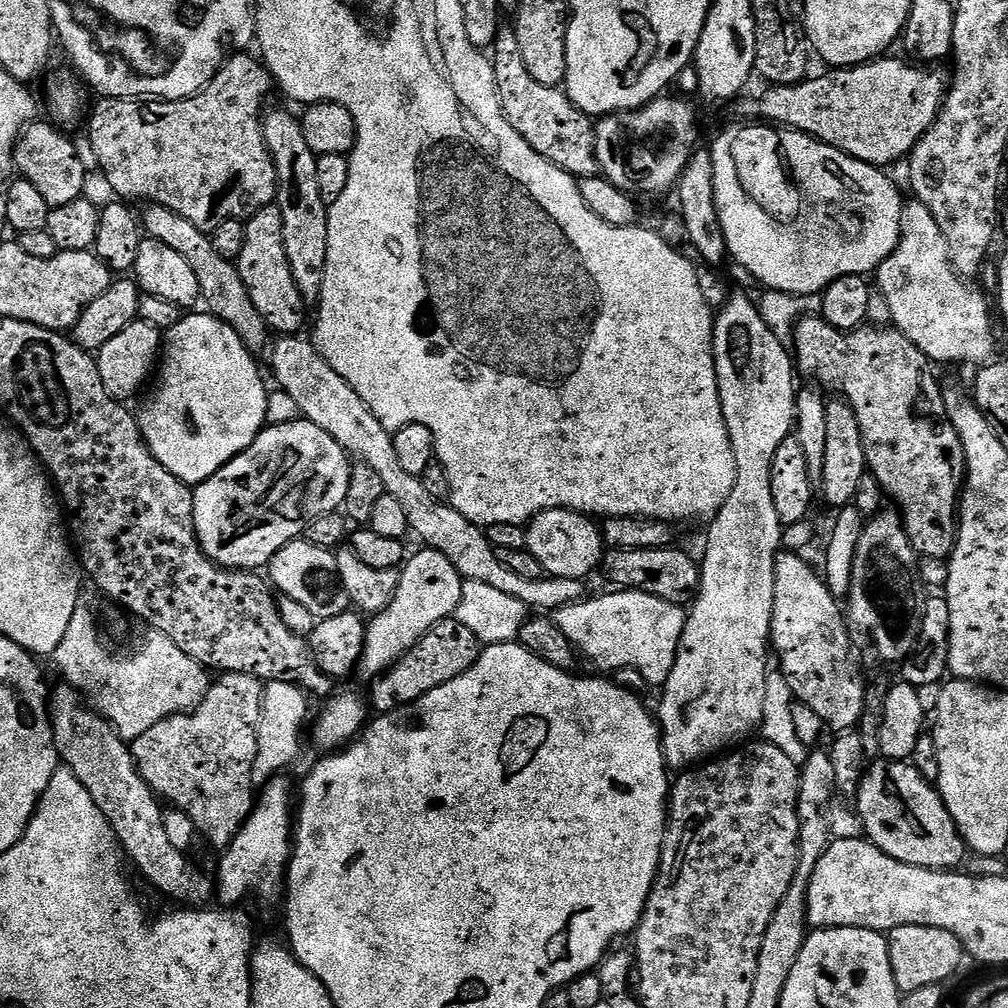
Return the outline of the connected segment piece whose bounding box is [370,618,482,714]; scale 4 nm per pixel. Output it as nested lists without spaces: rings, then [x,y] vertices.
[[[455,618],[444,620],[431,628],[393,668],[371,681],[371,707],[383,714],[413,704],[418,698],[430,694],[430,690],[438,690],[438,686],[446,686],[446,682],[454,682],[454,678],[466,674],[466,670],[478,662],[481,651],[482,643],[469,627]]]

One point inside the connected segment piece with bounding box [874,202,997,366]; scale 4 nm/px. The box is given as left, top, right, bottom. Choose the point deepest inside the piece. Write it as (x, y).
(930, 303)

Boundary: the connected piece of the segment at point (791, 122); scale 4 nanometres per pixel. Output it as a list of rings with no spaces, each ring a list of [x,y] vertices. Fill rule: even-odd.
[[[888,59],[869,60],[867,64],[856,64],[852,68],[828,70],[825,76],[820,76],[817,80],[805,78],[798,84],[769,87],[764,100],[756,104],[756,112],[760,115],[757,117],[773,125],[784,124],[780,126],[788,130],[805,132],[807,136],[834,146],[839,152],[845,152],[847,156],[853,156],[867,164],[889,166],[895,160],[903,161],[911,153],[912,147],[926,134],[926,130],[932,128],[936,115],[940,113],[940,105],[946,95],[946,80],[938,73],[931,72],[928,69],[931,67]]]

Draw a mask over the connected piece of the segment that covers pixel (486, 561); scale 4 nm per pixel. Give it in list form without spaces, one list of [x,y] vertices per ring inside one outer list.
[[[300,334],[280,336],[277,339],[277,344],[275,341],[271,345],[272,376],[276,379],[275,387],[290,398],[294,398],[294,406],[303,419],[314,422],[314,426],[318,426],[321,430],[326,430],[326,434],[330,434],[330,438],[334,438],[334,442],[338,442],[338,446],[342,446],[345,452],[353,457],[360,456],[356,458],[359,458],[366,466],[370,466],[370,470],[374,470],[378,474],[378,478],[382,478],[382,486],[386,495],[395,498],[402,505],[411,535],[413,537],[416,535],[421,540],[421,545],[446,554],[446,558],[450,558],[450,562],[454,565],[454,570],[458,570],[458,574],[464,580],[484,582],[489,586],[494,586],[495,589],[522,602],[528,610],[555,614],[562,606],[570,606],[585,599],[584,587],[586,584],[583,580],[558,578],[550,575],[545,575],[543,580],[522,578],[519,574],[514,574],[514,570],[510,570],[510,566],[502,566],[502,562],[498,562],[496,549],[488,541],[487,535],[479,524],[471,524],[469,520],[462,518],[462,514],[458,514],[458,510],[454,510],[451,503],[432,497],[426,491],[421,477],[406,474],[404,467],[398,463],[397,452],[394,451],[393,433],[388,432],[386,426],[382,426],[382,422],[378,422],[378,418],[374,418],[374,414],[370,414],[370,406],[366,406],[366,402],[362,402],[362,398],[358,398],[358,394],[354,394],[354,390],[346,382],[346,378],[342,378],[342,374],[338,374],[338,370],[334,370],[334,366],[330,366],[330,362],[326,362],[326,358],[316,349],[315,343],[311,339],[303,340],[302,337],[303,335]]]

